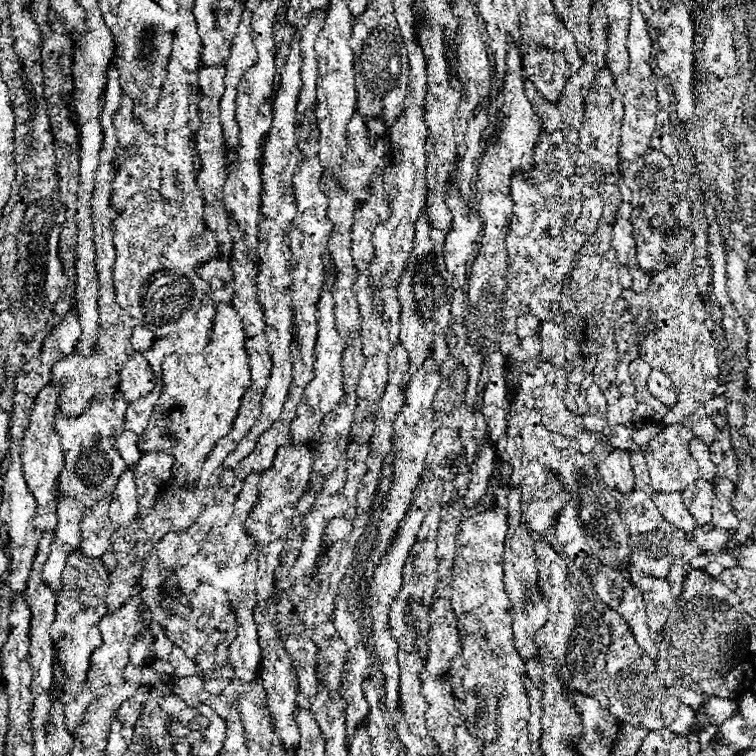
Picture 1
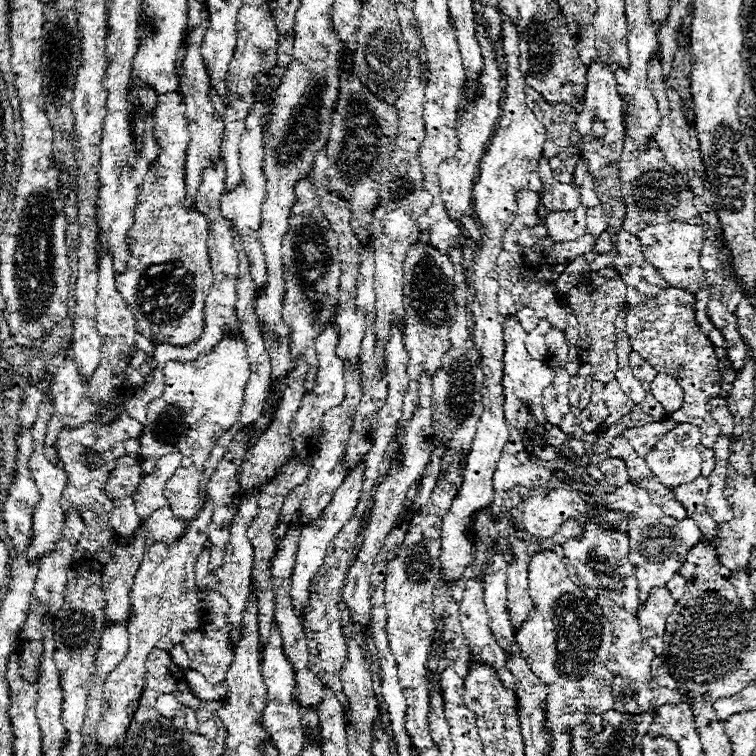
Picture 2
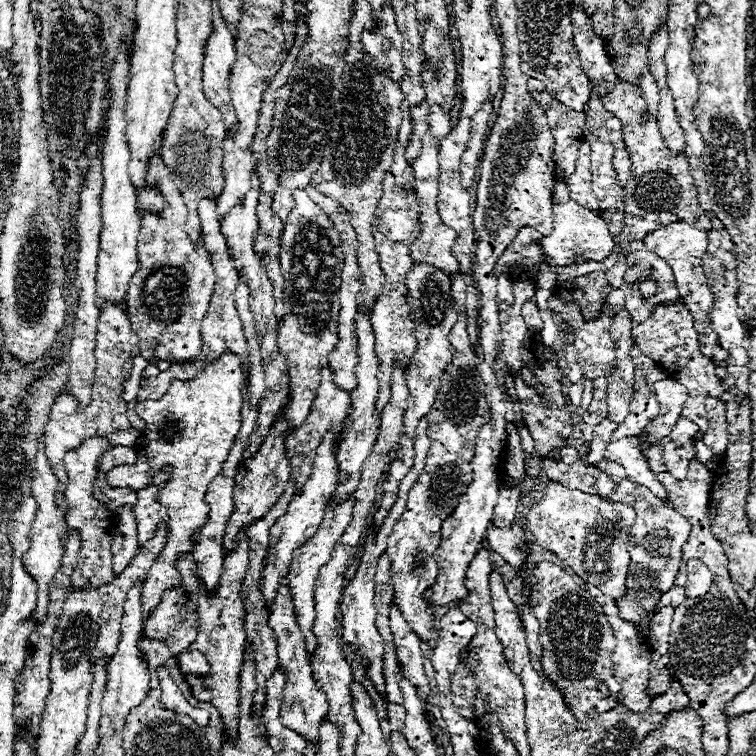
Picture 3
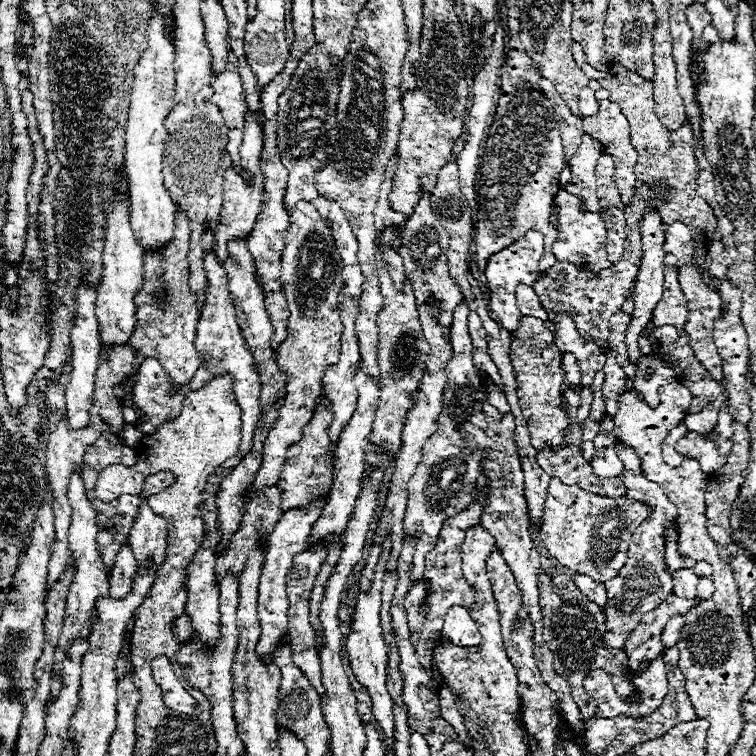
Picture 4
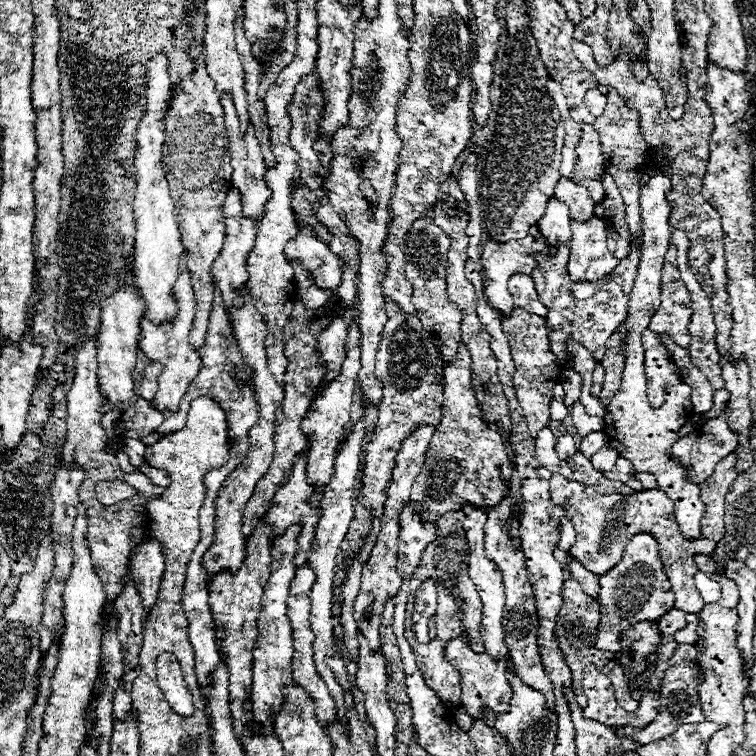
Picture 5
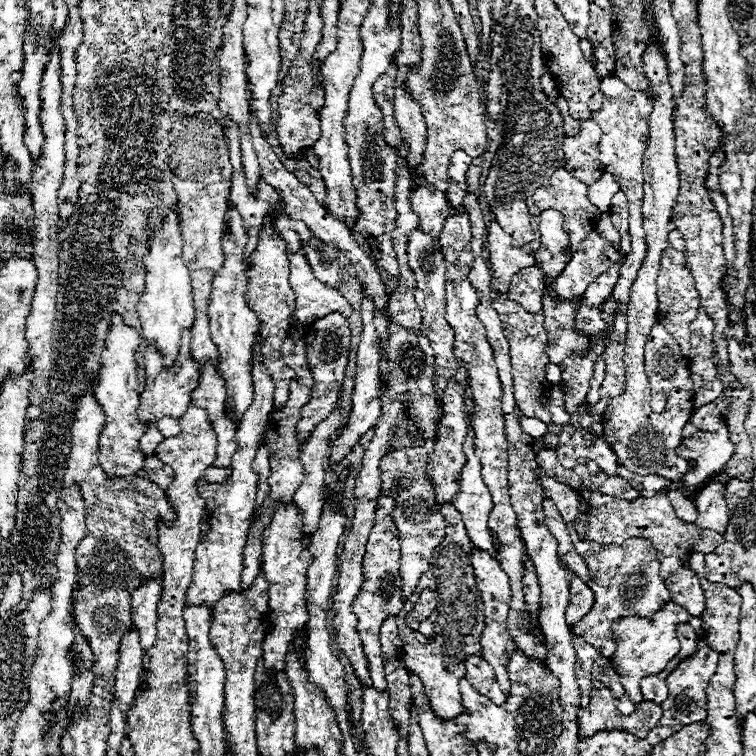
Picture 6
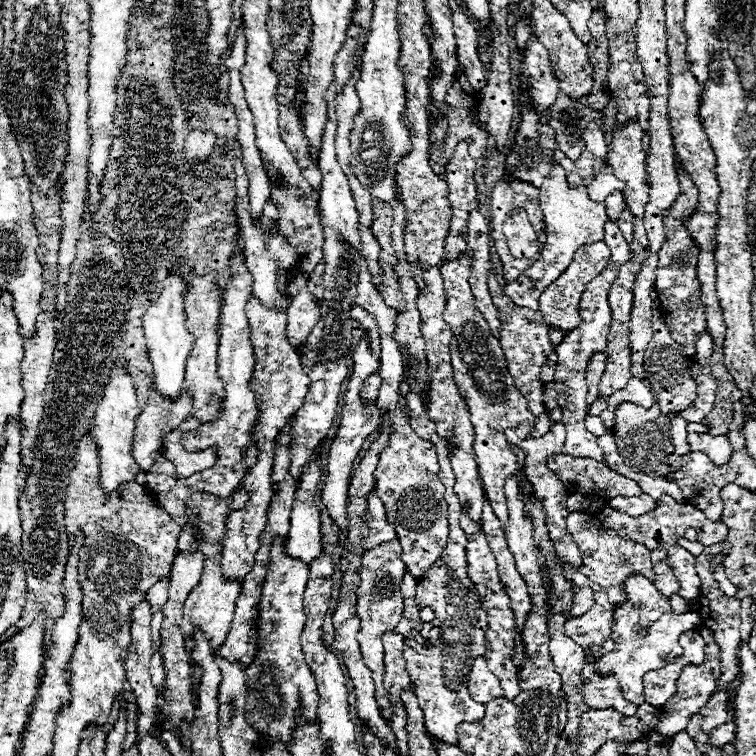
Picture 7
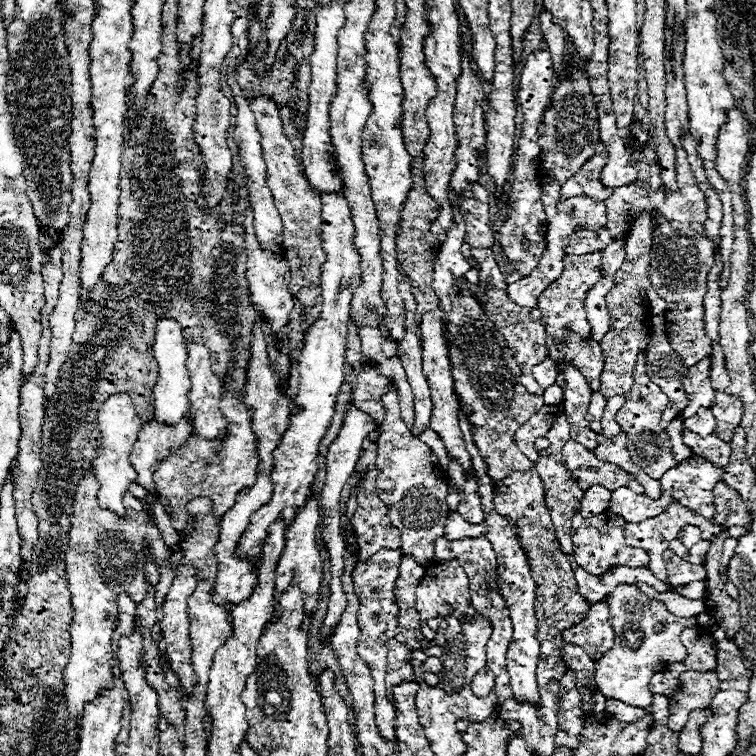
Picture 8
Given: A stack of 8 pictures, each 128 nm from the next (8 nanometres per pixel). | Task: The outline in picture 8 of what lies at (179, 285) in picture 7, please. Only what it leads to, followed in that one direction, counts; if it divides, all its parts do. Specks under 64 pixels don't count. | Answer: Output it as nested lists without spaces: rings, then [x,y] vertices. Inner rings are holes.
[[[158,318],[156,332],[154,332],[154,344],[152,354],[158,362],[158,380],[154,386],[154,416],[160,422],[176,424],[184,414],[190,414],[190,402],[188,402],[188,390],[190,390],[190,378],[186,370],[186,342],[182,336],[182,328],[172,318]]]

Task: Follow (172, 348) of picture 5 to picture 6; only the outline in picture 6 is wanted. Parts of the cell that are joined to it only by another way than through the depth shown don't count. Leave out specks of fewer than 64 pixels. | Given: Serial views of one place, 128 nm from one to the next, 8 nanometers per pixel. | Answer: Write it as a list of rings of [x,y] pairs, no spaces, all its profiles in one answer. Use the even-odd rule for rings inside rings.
[[[184,328],[184,332],[182,332],[182,340],[180,340],[180,348],[178,348],[178,360],[170,368],[170,372],[164,368],[162,354],[160,354],[160,350],[154,344],[148,344],[146,350],[144,350],[144,366],[146,366],[146,384],[144,384],[144,392],[140,396],[138,416],[140,416],[142,422],[150,422],[150,426],[148,426],[148,432],[140,438],[140,448],[144,450],[146,456],[154,456],[154,450],[156,450],[156,446],[162,440],[162,434],[156,428],[156,422],[162,416],[180,418],[190,406],[190,392],[198,386],[200,364],[196,364],[192,360],[192,356],[190,356],[190,328]]]

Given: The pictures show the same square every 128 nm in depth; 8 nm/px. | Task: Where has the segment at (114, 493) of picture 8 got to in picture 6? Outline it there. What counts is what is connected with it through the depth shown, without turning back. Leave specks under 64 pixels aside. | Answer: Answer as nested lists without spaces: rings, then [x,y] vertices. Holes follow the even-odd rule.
[[[112,314],[112,330],[108,330],[106,348],[102,352],[102,368],[100,368],[98,384],[94,388],[94,396],[106,414],[106,422],[104,422],[102,436],[100,436],[100,466],[104,468],[108,476],[132,476],[144,466],[144,452],[140,452],[138,442],[140,442],[140,436],[146,432],[146,424],[142,424],[136,414],[138,404],[140,404],[140,382],[136,374],[136,356],[134,356],[140,342],[142,342],[140,334],[132,326],[124,324],[120,314]]]

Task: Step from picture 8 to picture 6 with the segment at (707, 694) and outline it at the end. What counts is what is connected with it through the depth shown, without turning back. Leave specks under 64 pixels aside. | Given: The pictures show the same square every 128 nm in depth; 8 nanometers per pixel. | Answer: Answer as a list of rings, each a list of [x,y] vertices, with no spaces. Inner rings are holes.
[[[700,640],[700,644],[696,646],[696,652],[692,656],[688,656],[684,662],[680,662],[668,676],[668,700],[664,700],[662,704],[662,718],[656,724],[656,728],[652,728],[646,736],[648,744],[660,744],[660,740],[672,736],[674,732],[678,732],[684,724],[692,724],[692,722],[700,722],[706,718],[706,688],[710,678],[716,674],[716,664],[718,664],[718,654],[704,642]]]

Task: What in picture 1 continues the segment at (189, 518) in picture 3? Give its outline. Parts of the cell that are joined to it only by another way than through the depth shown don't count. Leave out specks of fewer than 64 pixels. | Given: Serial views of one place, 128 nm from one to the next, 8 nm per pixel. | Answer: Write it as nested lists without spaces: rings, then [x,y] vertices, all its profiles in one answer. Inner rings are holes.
[[[230,302],[216,306],[212,338],[198,354],[168,354],[162,362],[162,396],[148,426],[138,434],[142,450],[166,450],[174,456],[174,492],[184,492],[200,476],[200,466],[236,418],[244,390],[250,384],[244,322]]]

